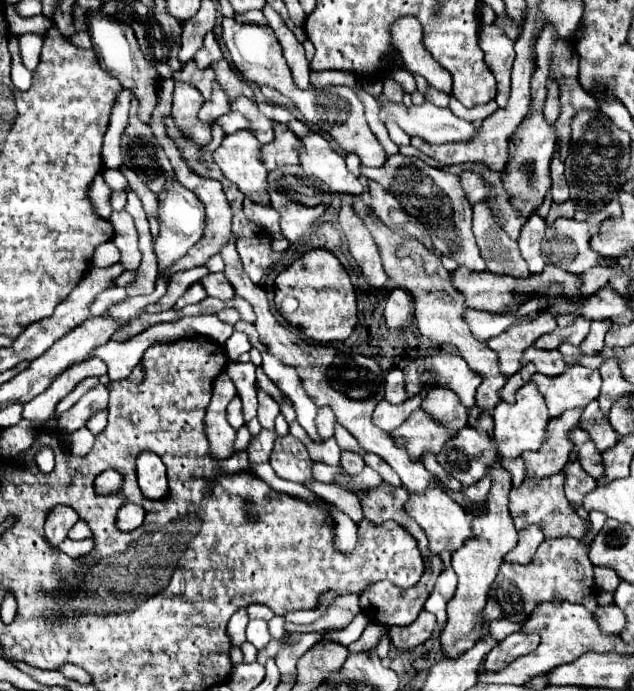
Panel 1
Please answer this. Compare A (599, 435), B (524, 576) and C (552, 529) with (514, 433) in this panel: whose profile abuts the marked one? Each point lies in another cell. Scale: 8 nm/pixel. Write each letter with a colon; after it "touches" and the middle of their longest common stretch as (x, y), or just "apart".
A: apart
B: apart
C: apart

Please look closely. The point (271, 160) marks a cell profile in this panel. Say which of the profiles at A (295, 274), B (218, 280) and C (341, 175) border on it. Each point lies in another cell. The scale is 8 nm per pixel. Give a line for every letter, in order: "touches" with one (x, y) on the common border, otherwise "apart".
A: apart
B: apart
C: touches (299, 152)

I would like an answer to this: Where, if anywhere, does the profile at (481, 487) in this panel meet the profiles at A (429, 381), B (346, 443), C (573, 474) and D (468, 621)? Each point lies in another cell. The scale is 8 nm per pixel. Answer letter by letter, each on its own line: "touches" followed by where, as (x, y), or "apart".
A: apart
B: apart
C: apart
D: touches (487, 493)

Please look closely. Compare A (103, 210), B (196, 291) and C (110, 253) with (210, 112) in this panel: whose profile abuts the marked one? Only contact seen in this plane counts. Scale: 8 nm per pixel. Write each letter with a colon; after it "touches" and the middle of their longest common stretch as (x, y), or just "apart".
A: apart
B: apart
C: apart

